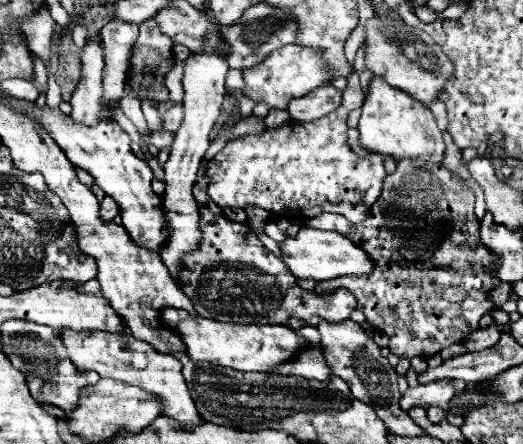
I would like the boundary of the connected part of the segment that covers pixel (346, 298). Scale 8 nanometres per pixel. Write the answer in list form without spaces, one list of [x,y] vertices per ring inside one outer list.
[[[200,175],[200,179],[194,185],[194,197],[200,205],[200,229],[204,229],[204,241],[200,241],[200,249],[188,257],[188,273],[184,273],[184,287],[182,291],[192,299],[196,313],[200,317],[216,319],[216,321],[240,321],[240,323],[252,323],[252,321],[264,321],[270,325],[288,325],[292,329],[304,327],[304,325],[318,325],[320,321],[344,321],[350,317],[350,313],[356,309],[358,301],[348,289],[336,289],[326,295],[316,295],[314,291],[304,291],[298,287],[298,279],[288,273],[286,265],[270,253],[258,235],[236,221],[230,221],[216,203],[210,201],[208,193],[208,175]]]

